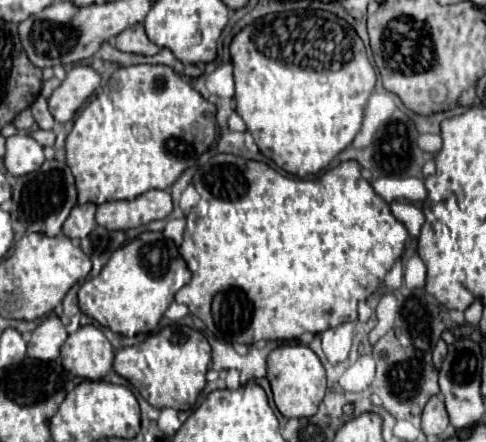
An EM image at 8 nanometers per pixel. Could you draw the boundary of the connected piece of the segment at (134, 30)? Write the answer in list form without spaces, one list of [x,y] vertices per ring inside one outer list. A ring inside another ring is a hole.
[[[133,24],[133,26],[125,28],[121,34],[117,34],[115,46],[121,52],[133,52],[133,54],[143,54],[143,56],[153,56],[159,52],[159,46],[153,44],[145,36],[143,24]]]

